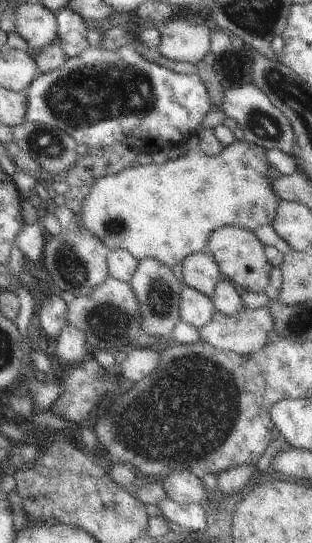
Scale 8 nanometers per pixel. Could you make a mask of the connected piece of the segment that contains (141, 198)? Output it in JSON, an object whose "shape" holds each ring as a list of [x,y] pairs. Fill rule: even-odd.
{"shape":[[[244,139],[237,140],[232,145],[225,147],[218,155],[208,155],[198,150],[190,150],[181,152],[176,160],[168,160],[162,164],[145,164],[135,163],[129,168],[123,169],[120,173],[101,177],[86,196],[83,203],[83,210],[79,213],[78,221],[73,221],[72,226],[78,228],[86,228],[90,230],[96,237],[100,238],[102,243],[106,244],[109,250],[123,249],[129,251],[138,261],[145,257],[153,257],[161,261],[165,266],[174,267],[176,264],[182,265],[183,261],[196,252],[202,252],[206,247],[210,236],[221,227],[224,226],[240,226],[248,231],[255,231],[262,226],[272,225],[277,214],[277,207],[280,203],[278,194],[273,188],[273,179],[276,171],[272,169],[268,159],[266,158],[266,149],[255,143],[250,143]]]}

